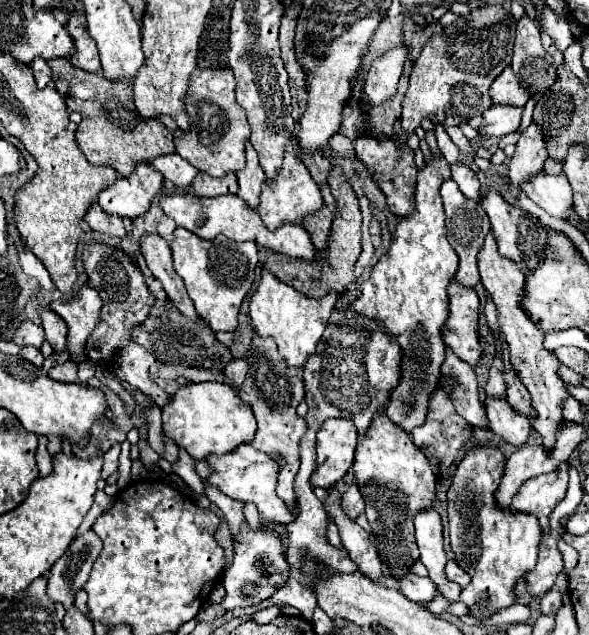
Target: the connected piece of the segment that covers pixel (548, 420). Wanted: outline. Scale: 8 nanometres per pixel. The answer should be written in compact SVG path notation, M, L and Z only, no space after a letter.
M490 231L484 239L484 245L480 249L478 255L478 271L480 271L480 281L486 287L486 291L492 295L494 305L498 309L498 319L500 319L500 327L504 333L506 343L510 345L510 363L516 369L518 379L524 383L524 387L530 393L530 401L532 401L532 411L534 411L534 421L532 421L532 429L538 431L542 435L544 447L552 449L552 441L556 435L556 429L560 429L560 421L562 421L562 413L560 413L560 401L570 397L568 391L564 389L562 379L558 377L558 367L560 361L554 357L552 351L546 351L542 347L544 335L540 333L540 329L536 329L536 325L532 325L532 321L528 321L528 315L522 313L520 309L520 293L524 287L524 275L520 271L520 267L516 263L512 263L510 259L502 257L498 253L498 245L494 239L494 233Z

